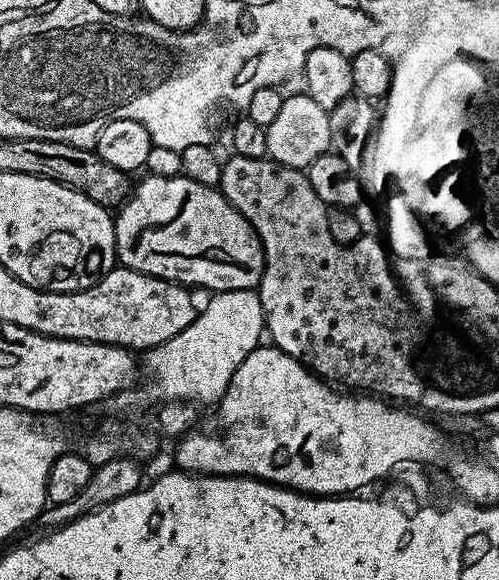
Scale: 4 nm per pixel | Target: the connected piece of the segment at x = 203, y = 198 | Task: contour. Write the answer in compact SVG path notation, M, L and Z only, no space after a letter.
M144 175L124 198L115 214L116 259L125 269L133 269L158 279L197 290L256 289L264 274L264 252L260 237L250 223L228 202L219 188L203 185L183 175Z

